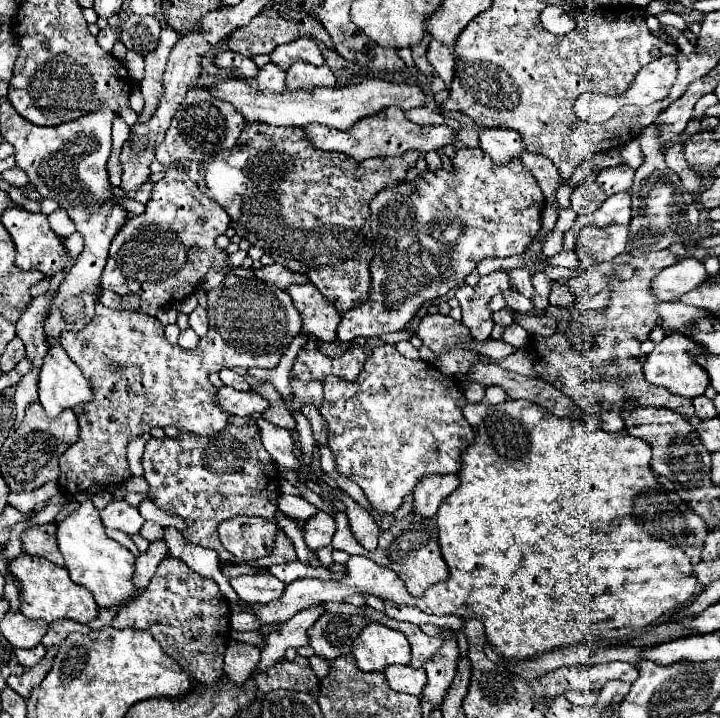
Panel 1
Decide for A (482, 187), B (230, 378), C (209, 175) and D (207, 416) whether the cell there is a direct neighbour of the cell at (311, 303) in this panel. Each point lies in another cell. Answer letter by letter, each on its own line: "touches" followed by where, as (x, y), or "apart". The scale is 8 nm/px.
A: touches (337, 327)
B: apart
C: touches (325, 297)
D: touches (295, 308)

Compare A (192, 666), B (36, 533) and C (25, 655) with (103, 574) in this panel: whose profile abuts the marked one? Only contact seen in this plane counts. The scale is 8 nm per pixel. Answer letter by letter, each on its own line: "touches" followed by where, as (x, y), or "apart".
A: touches (129, 600)
B: touches (58, 546)
C: apart

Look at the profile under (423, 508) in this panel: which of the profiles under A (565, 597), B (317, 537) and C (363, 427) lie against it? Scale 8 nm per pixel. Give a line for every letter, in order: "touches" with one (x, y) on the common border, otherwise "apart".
A: touches (447, 496)
B: apart
C: touches (432, 474)

